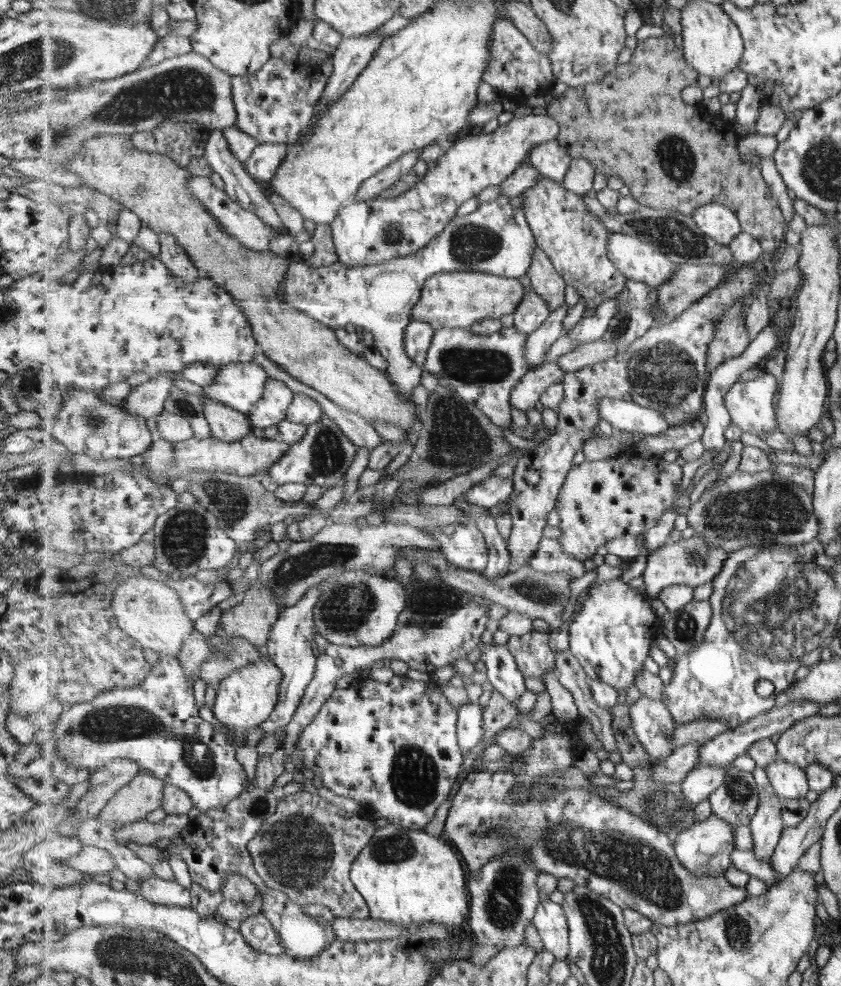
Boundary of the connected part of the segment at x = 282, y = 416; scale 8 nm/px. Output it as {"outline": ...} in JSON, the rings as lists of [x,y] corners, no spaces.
{"outline":[[[275,378],[267,380],[263,398],[249,414],[254,430],[269,428],[287,419],[287,412],[293,401],[294,392],[287,382]]]}

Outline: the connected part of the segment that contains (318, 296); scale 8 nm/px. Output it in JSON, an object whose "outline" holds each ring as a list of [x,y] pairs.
{"outline":[[[524,194],[521,205],[515,208],[507,195],[501,195],[495,200],[480,203],[477,210],[466,216],[457,216],[431,243],[427,244],[421,251],[411,256],[401,256],[385,264],[367,264],[367,266],[343,266],[340,261],[331,266],[315,266],[308,260],[298,257],[290,258],[289,270],[285,276],[285,282],[279,290],[279,299],[285,303],[297,307],[299,311],[315,317],[315,319],[329,325],[345,328],[347,324],[358,325],[363,330],[373,334],[374,346],[388,363],[387,372],[391,380],[399,386],[399,392],[403,396],[413,396],[415,388],[423,380],[423,369],[420,368],[405,349],[406,328],[411,320],[411,312],[415,304],[421,300],[423,288],[426,287],[426,280],[439,272],[484,272],[504,276],[507,278],[521,278],[530,271],[535,248],[538,246],[535,234],[527,221],[525,212]]]}

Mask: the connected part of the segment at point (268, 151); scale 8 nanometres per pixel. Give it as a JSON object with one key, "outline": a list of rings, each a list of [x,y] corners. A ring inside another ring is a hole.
{"outline":[[[260,144],[244,165],[254,179],[267,185],[275,178],[288,154],[289,144]]]}

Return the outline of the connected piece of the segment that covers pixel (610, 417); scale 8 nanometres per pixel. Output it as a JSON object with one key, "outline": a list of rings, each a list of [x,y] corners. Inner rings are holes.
{"outline":[[[603,399],[599,404],[601,418],[613,426],[614,431],[643,432],[660,435],[671,427],[659,409],[644,407],[625,400]]]}

